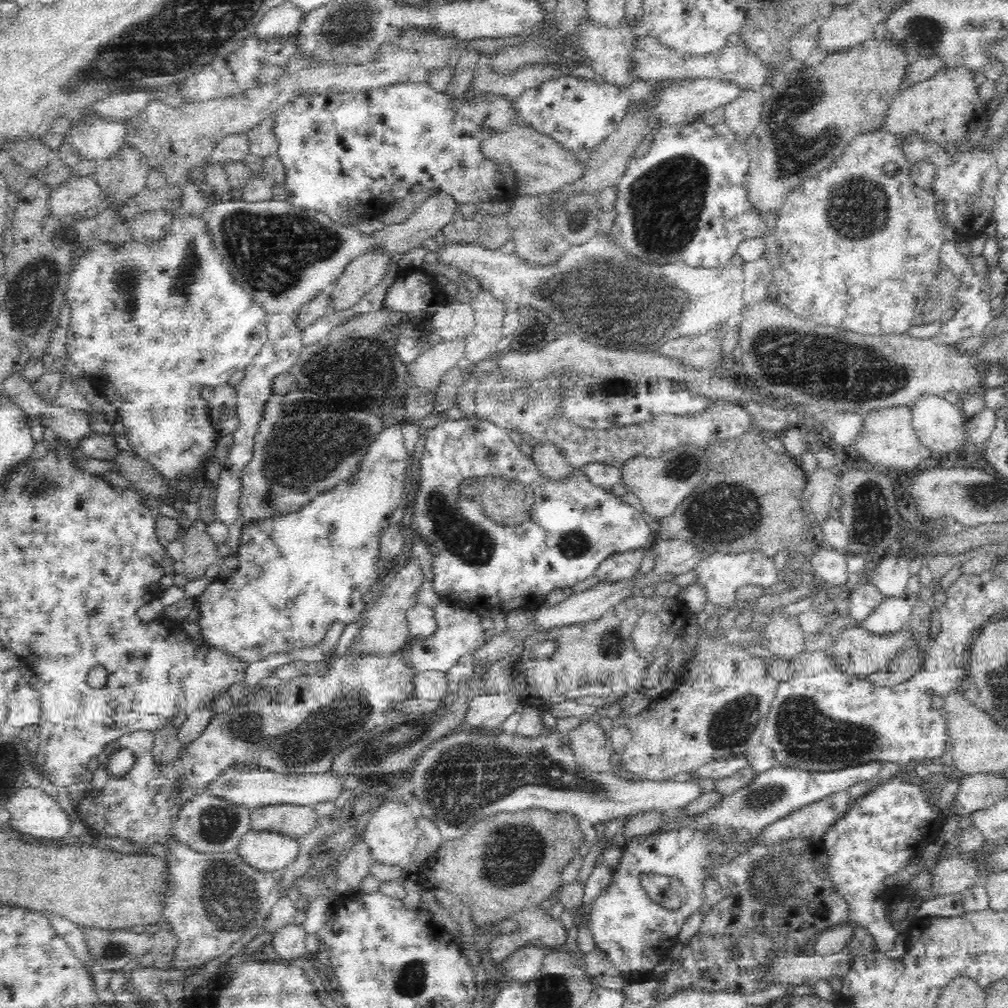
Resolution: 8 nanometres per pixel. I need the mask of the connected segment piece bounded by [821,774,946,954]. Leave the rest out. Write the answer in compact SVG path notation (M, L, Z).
M897 774L854 801L846 814L836 820L836 824L821 837L828 847L830 871L834 875L834 883L838 887L838 892L849 903L847 923L852 924L854 928L857 926L868 928L870 935L874 938L876 950L882 954L894 948L893 942L898 935L893 931L890 920L884 913L887 910L885 902L888 890L886 888L891 887L884 882L886 878L903 870L908 862L918 860L922 856L921 850L933 842L944 824L945 817L944 813L932 803L926 789L908 780L900 780Z

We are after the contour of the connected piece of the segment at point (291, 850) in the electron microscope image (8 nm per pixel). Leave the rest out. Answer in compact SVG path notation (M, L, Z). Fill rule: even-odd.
M250 830L242 837L238 853L255 869L271 873L288 866L298 855L301 841L284 833Z

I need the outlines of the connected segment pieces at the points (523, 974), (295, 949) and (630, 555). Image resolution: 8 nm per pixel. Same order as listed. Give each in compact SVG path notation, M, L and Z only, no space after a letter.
M524 946L506 958L502 962L502 968L521 982L529 983L540 971L544 957L549 954L549 950L542 946Z
M290 924L274 933L273 946L282 959L293 961L306 957L306 928L298 924Z
M651 545L635 548L626 552L614 553L596 570L595 576L599 582L613 583L625 578L630 578L638 573L640 564L646 554L649 554Z

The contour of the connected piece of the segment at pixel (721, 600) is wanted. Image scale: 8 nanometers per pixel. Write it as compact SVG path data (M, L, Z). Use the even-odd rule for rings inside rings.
M758 551L738 554L712 553L698 566L698 582L708 588L708 596L714 604L730 606L735 602L737 588L747 584L763 586L767 590L775 590L782 582L783 573L778 572L774 557L768 557Z

